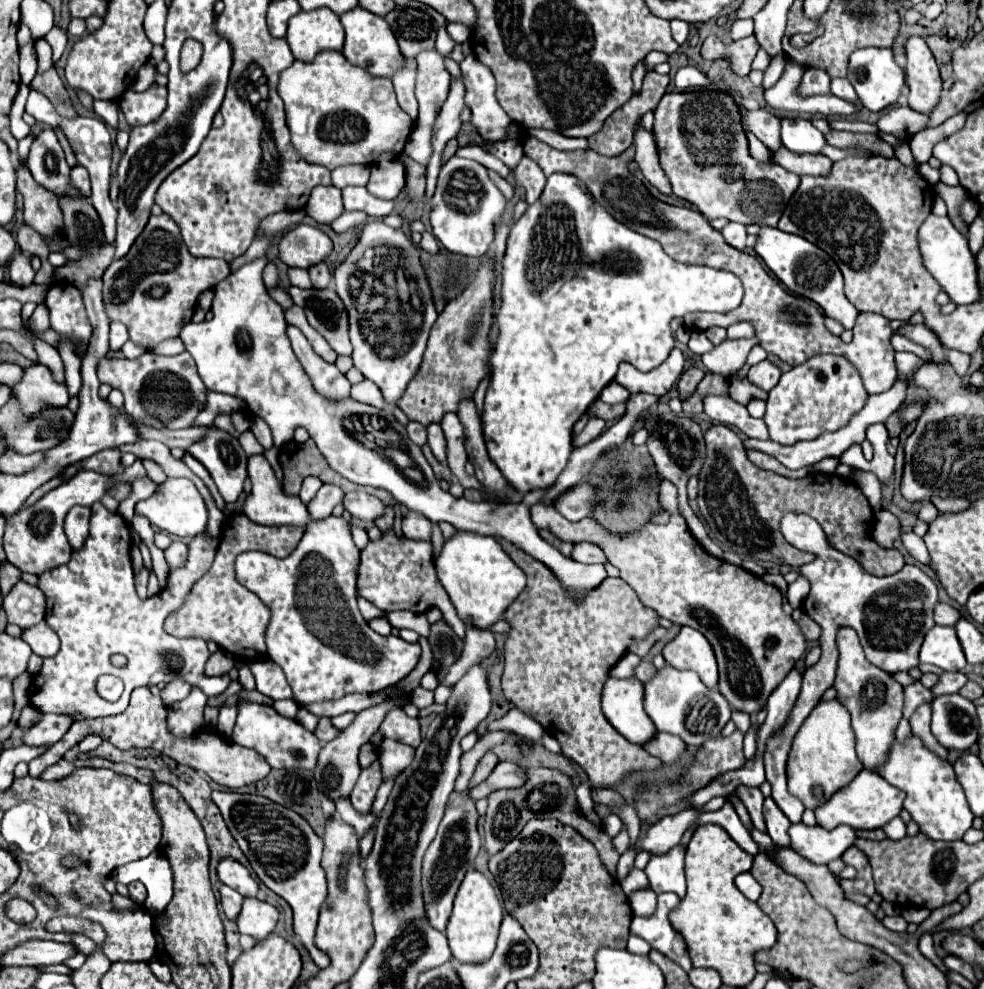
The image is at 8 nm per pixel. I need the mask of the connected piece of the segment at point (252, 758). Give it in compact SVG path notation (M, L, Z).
M146 686L136 688L132 692L128 708L122 714L84 720L84 722L74 722L60 742L56 742L42 756L38 756L36 760L30 762L30 776L38 778L48 766L56 764L72 746L82 742L82 738L86 734L98 734L98 736L102 736L102 740L108 740L110 744L114 744L120 750L128 750L128 748L152 748L152 750L158 750L164 756L170 756L172 760L176 760L180 764L186 764L186 766L190 766L194 770L202 770L216 784L226 786L226 788L242 788L242 786L254 784L254 782L262 780L272 770L270 764L258 752L248 750L244 746L238 746L234 742L228 742L216 728L204 726L192 736L174 736L168 730L166 718L168 718L168 708L162 702L162 698L154 696Z

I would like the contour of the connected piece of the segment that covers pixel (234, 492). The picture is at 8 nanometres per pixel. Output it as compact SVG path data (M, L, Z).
M210 426L206 434L188 448L188 454L192 454L196 460L200 460L200 464L204 464L204 468L208 468L212 480L228 504L238 500L248 476L248 458L236 436Z

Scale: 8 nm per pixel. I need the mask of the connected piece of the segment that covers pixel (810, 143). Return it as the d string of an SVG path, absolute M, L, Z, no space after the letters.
M782 118L780 138L788 150L818 154L824 146L824 134L816 130L806 118Z

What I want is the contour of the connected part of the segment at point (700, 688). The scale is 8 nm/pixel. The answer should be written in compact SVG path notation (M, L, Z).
M664 666L660 670L656 670L656 676L648 682L644 682L644 710L650 716L650 720L654 722L654 726L662 732L668 734L676 734L680 736L688 746L700 746L704 744L708 738L714 738L722 732L722 728L726 726L726 722L732 716L732 708L730 704L724 700L724 696L718 692L718 688L708 688L702 684L702 680L696 676L696 672L692 670L678 670L672 666Z

